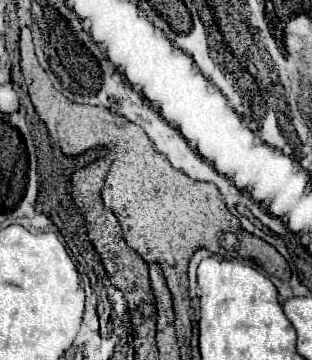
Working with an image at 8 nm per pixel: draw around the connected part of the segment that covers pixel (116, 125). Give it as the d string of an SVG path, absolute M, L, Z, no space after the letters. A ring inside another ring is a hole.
M27 27L21 29L21 41L19 41L19 47L21 47L21 71L25 75L25 83L29 87L29 95L31 95L31 101L37 110L37 114L41 120L46 124L50 137L58 137L58 144L61 145L61 151L65 155L75 155L75 153L85 153L89 149L95 149L95 147L109 147L113 153L115 153L115 159L113 159L113 165L109 169L109 175L107 175L107 185L111 189L111 211L115 213L115 217L119 219L121 223L121 229L123 229L123 237L127 241L127 245L131 249L135 249L147 263L159 263L163 273L165 273L165 279L167 279L167 285L169 285L169 291L171 291L173 299L173 309L175 312L175 331L177 331L177 337L183 337L183 339L189 339L192 335L192 318L190 314L190 297L188 292L188 263L191 259L191 255L199 249L199 247L209 247L209 251L221 255L221 257L227 257L227 259L251 259L253 263L257 263L265 273L281 279L281 281L287 281L291 277L291 271L289 271L289 265L283 257L283 267L281 267L281 253L269 245L267 241L247 233L241 223L229 213L229 209L225 207L225 201L223 201L223 195L219 193L219 189L211 183L201 183L201 181L193 181L189 179L185 173L177 171L171 167L169 159L163 157L161 153L157 153L151 143L149 143L149 137L145 135L145 131L127 121L125 117L121 115L115 115L111 113L109 109L103 109L103 107L95 107L95 105L78 104L68 99L60 98L62 95L55 91L47 91L45 99L41 99L41 89L53 89L53 83L49 79L49 75L45 73L45 69L39 65L37 57L35 57L35 51L33 51L33 39L31 39L31 31Z

